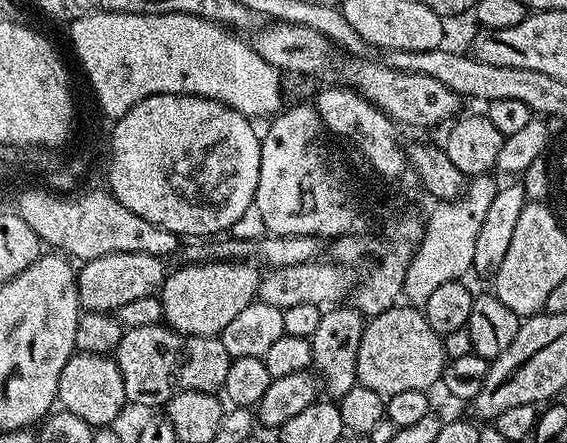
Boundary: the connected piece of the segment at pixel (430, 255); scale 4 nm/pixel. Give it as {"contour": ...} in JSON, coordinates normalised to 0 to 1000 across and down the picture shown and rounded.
{"contour":[[[866,395],[832,400],[806,451],[762,460],[760,483],[750,490],[746,535],[732,564],[732,582],[721,594],[721,612],[714,612],[711,670],[718,688],[743,693],[757,684],[757,666],[764,666],[764,655],[778,648],[778,639],[811,632],[815,616],[832,614],[834,549],[877,433],[869,402]]]}

